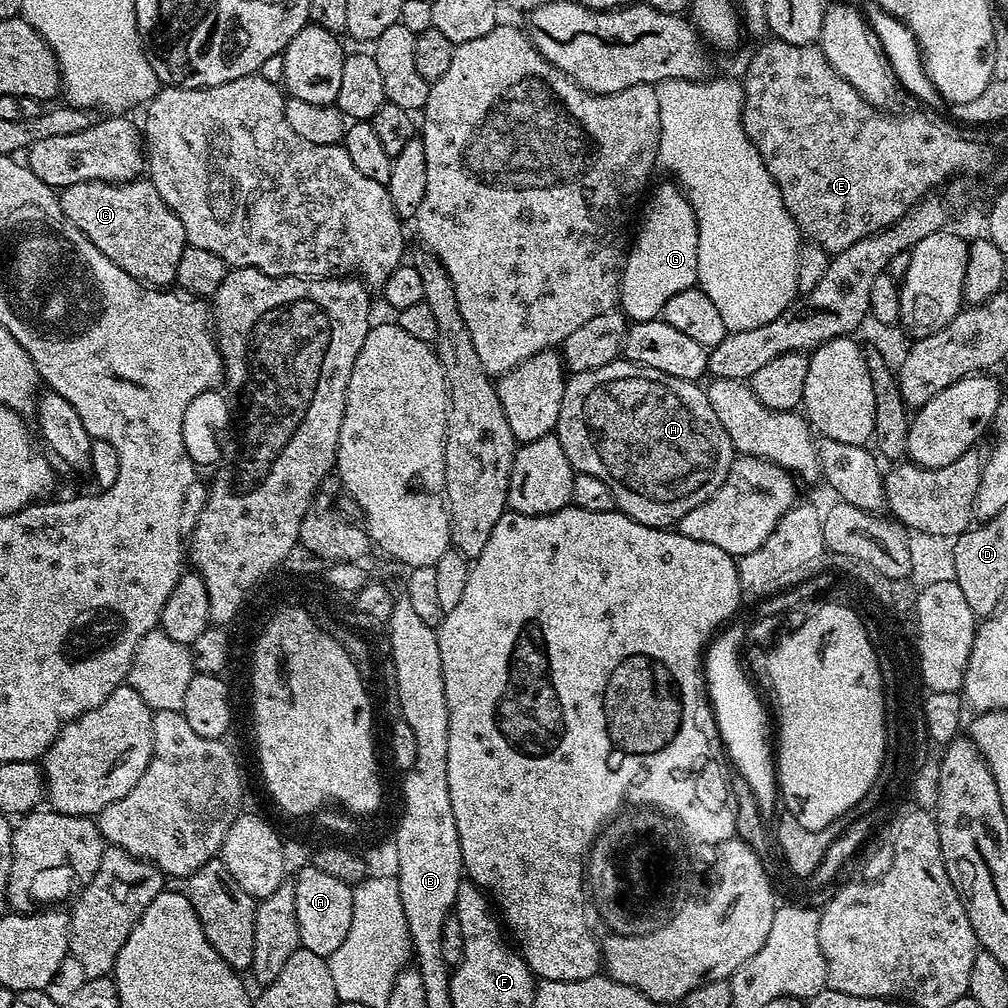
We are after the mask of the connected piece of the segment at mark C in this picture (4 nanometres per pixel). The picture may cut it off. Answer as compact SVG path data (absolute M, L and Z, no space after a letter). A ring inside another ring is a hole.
M151 180L78 182L63 189L59 198L69 222L78 226L78 230L82 230L82 234L86 234L110 262L122 266L126 274L148 286L168 286L175 281L182 250L189 247L189 242L186 230L182 230L182 222L178 222L174 210L162 202L162 194L158 194Z

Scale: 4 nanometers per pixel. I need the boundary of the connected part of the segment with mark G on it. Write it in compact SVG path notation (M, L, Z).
M675 182L660 184L651 189L643 205L644 217L640 229L630 240L624 273L620 279L620 302L629 321L655 320L663 313L666 302L682 290L698 284L698 222L686 193Z

